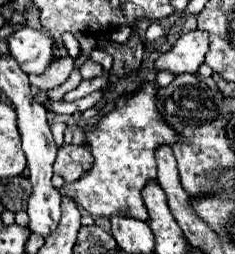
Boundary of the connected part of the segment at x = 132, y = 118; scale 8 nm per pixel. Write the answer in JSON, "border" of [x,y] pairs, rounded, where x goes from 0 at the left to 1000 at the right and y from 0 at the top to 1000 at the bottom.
{"border":[[[604,319],[579,358],[511,374],[485,429],[434,453],[400,508],[366,524],[366,579],[400,618],[400,650],[315,728],[272,728],[255,760],[315,776],[391,846],[468,854],[485,839],[536,839],[621,870],[604,744],[630,713],[664,705],[655,587],[698,563],[732,571],[749,555],[749,516],[681,461],[664,429],[655,327]]]}

